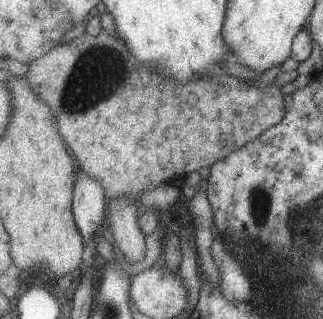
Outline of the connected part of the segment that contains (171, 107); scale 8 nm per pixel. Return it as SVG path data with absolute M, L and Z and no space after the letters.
M101 30L96 36L84 32L81 36L67 43L61 43L45 56L29 64L29 71L26 76L31 83L33 92L39 98L42 98L56 114L60 133L63 135L72 156L77 160L79 168L101 183L101 186L105 189L107 201L112 201L122 195L128 195L133 201L139 202L139 196L145 190L151 190L152 188L157 188L157 186L163 186L163 184L171 185L171 183L178 179L185 179L187 174L191 174L195 170L209 169L217 161L228 157L236 150L243 148L243 146L261 136L268 128L279 124L286 115L286 96L283 95L281 86L277 83L273 82L273 84L264 88L253 88L247 80L231 76L219 68L215 69L212 73L195 77L186 83L175 81L173 77L166 77L158 73L151 65L141 62L130 51L125 40L117 34L117 30L113 34Z

